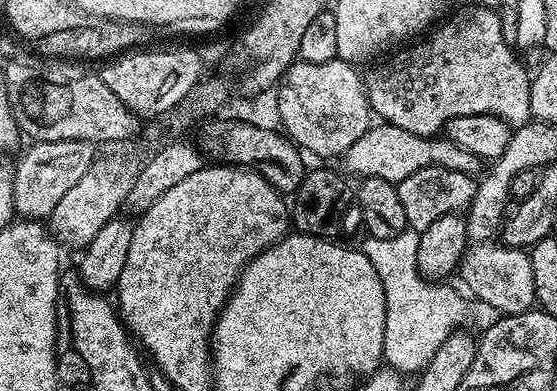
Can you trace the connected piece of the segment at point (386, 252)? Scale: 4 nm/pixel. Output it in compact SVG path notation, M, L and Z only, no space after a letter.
M406 230L391 238L366 236L361 250L381 280L385 294L383 360L400 373L416 374L431 362L437 349L469 319L469 305L449 283L426 280L417 269L419 234Z

